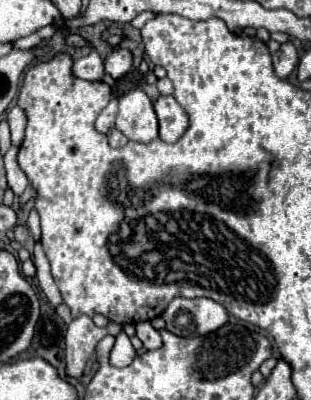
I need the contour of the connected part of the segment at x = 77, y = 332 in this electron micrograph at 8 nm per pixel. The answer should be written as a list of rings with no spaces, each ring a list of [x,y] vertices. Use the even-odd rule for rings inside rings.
[[[81,315],[69,323],[65,335],[65,373],[69,377],[79,379],[85,371],[89,357],[93,355],[99,339],[107,335],[117,336],[122,331],[122,326],[109,322],[106,327],[97,327],[91,317]]]

